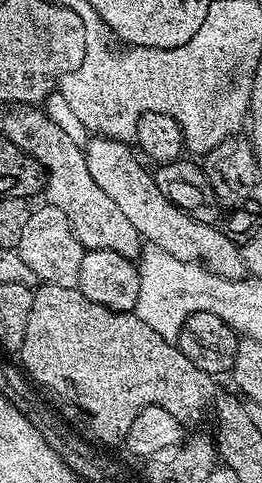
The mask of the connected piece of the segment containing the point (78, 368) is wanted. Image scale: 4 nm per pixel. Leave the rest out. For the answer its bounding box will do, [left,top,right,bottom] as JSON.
[17,283,216,446]

